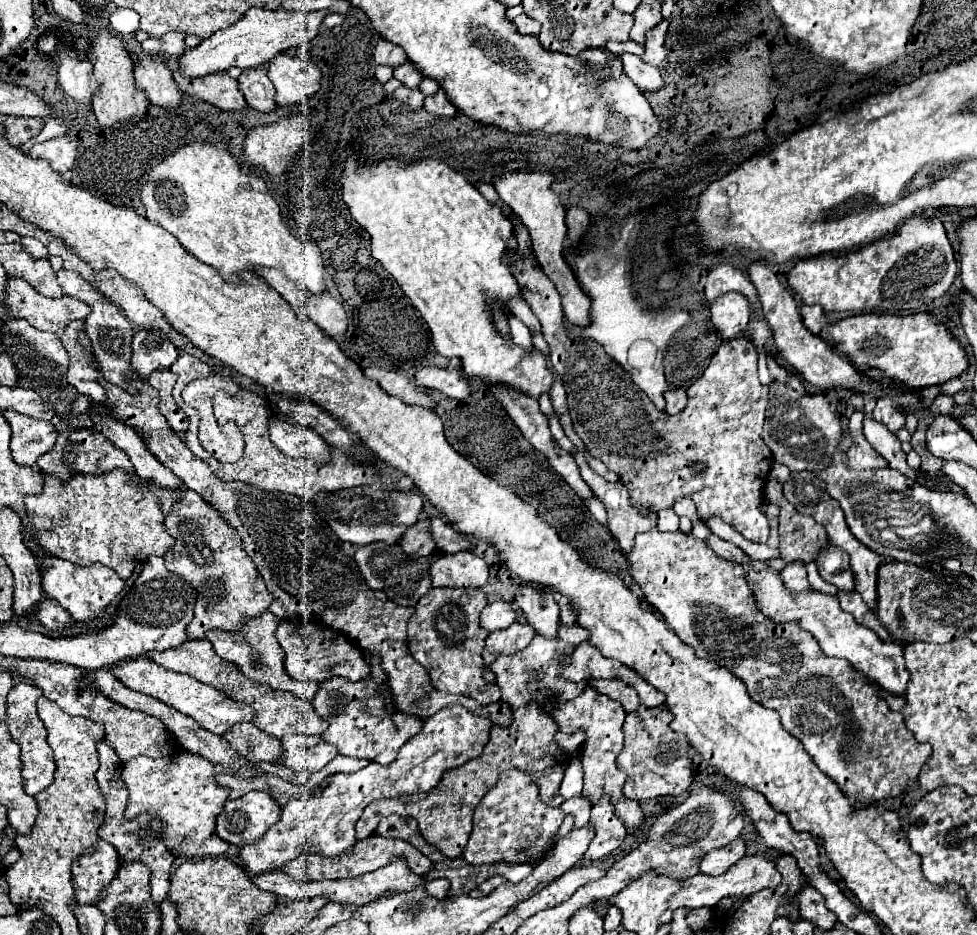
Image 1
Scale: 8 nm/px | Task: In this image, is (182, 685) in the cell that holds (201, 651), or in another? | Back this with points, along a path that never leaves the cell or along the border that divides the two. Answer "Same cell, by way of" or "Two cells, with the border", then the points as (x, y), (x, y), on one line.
Two cells, with the border (148, 657), (166, 670), (186, 673), (188, 676), (204, 684), (213, 686), (222, 694), (225, 694), (225, 697), (237, 700)

